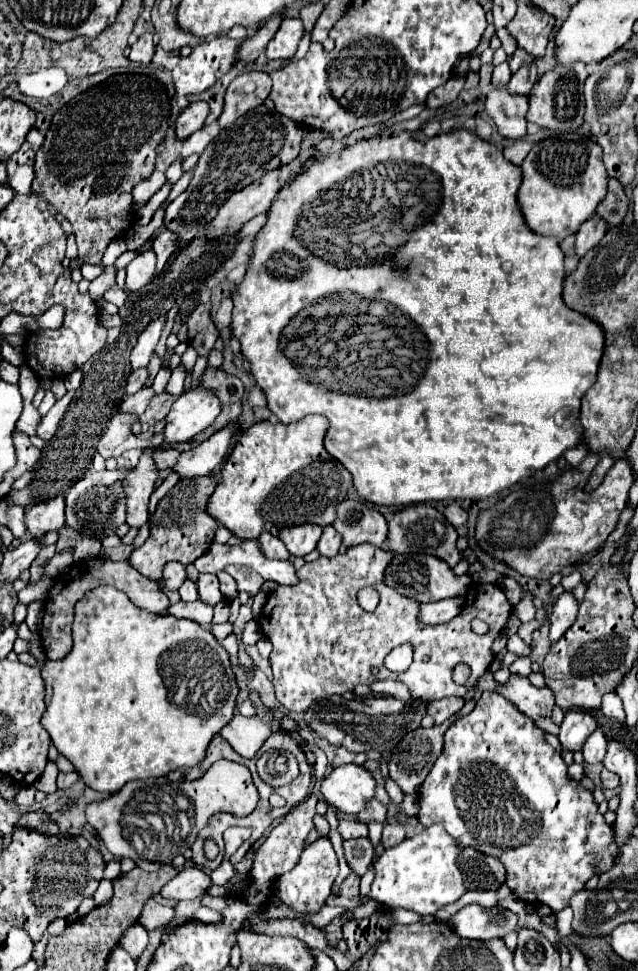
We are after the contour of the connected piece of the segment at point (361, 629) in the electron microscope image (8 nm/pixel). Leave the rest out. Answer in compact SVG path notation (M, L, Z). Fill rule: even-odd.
M362 543L330 559L320 557L318 561L306 563L300 567L296 585L278 587L268 595L258 625L274 645L270 665L276 699L290 713L304 713L310 703L320 697L344 695L354 691L356 685L372 685L376 681L370 673L372 667L380 669L380 679L404 683L414 699L430 701L450 695L468 697L478 677L490 669L490 663L494 661L492 643L512 615L512 605L502 587L474 583L470 599L466 599L466 609L462 609L458 617L442 625L426 625L418 617L420 603L386 585L384 573L392 557L392 551ZM362 587L374 587L380 593L380 603L374 613L368 613L358 605L358 591ZM474 619L484 621L488 633L474 633ZM402 643L412 643L414 663L404 673L392 673L384 667L384 659ZM458 663L468 663L472 667L472 677L466 685L456 685L452 681L452 669Z

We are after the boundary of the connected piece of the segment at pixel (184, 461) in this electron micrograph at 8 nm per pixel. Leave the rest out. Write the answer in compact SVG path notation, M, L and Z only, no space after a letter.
M230 421L226 427L216 431L204 443L182 453L174 469L180 473L180 477L200 477L218 469L230 451L230 443L236 431L238 431L238 425Z

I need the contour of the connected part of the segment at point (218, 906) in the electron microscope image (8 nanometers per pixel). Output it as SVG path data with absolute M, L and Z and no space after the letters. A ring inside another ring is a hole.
M204 895L202 905L210 907L210 909L214 909L214 911L224 911L224 909L226 909L226 905L228 905L228 901L226 901L226 897L212 897L212 895Z

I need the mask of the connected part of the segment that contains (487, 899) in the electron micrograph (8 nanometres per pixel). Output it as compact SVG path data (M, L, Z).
M489 890L489 891L467 891L457 902L446 906L444 909L445 917L451 917L464 906L471 904L471 903L478 903L483 907L492 907L498 903L498 899L496 894Z

